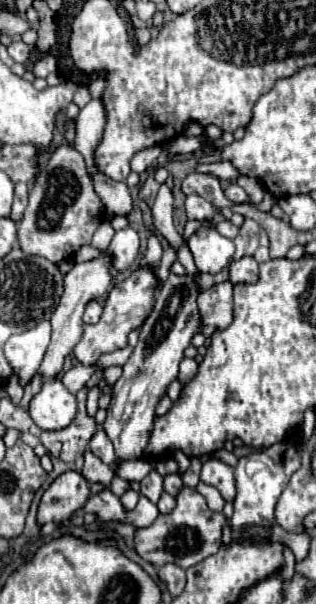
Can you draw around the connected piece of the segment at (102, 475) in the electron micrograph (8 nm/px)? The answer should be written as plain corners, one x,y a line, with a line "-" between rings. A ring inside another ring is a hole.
89,449
85,451
85,461
83,461
83,471
81,471
83,475
85,475
85,479
89,481
89,483
95,483
95,481
99,481
99,483
103,483
105,487
109,487
109,483
111,483
111,479
113,479
113,469
109,467
109,465
105,465
97,455
93,455

